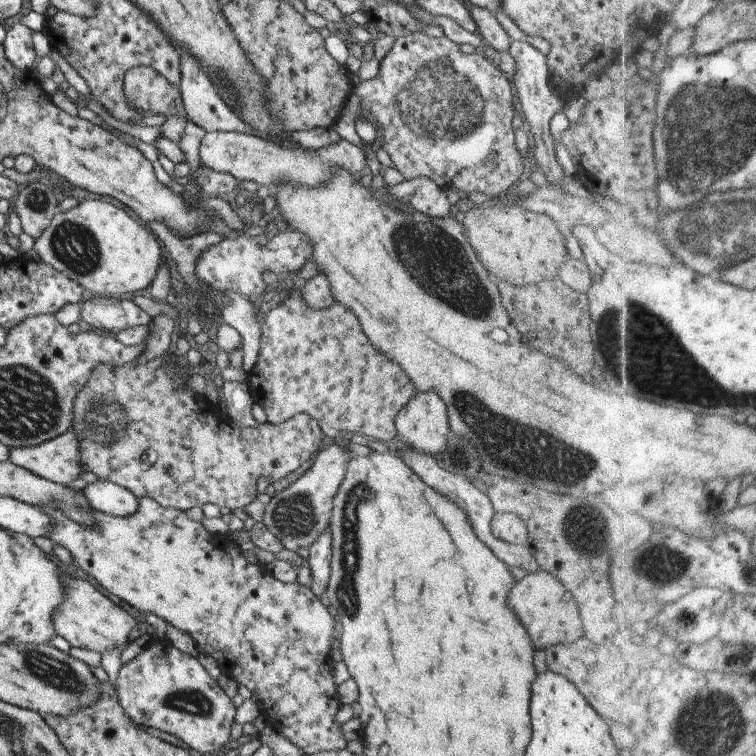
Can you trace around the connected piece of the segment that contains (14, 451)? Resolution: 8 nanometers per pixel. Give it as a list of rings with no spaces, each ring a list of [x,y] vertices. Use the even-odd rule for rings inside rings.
[[[70,430],[35,446],[9,448],[7,461],[63,486],[85,471],[80,463],[79,442]]]

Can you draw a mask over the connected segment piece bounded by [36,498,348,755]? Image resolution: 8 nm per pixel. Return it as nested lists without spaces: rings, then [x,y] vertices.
[[[139,498],[139,506],[136,511],[128,517],[114,517],[105,513],[95,511],[90,508],[91,516],[96,520],[96,524],[91,527],[84,527],[74,523],[67,516],[63,516],[63,512],[59,512],[53,506],[36,506],[45,512],[51,520],[53,520],[53,530],[50,532],[49,538],[53,544],[59,544],[66,548],[71,554],[73,561],[85,574],[94,578],[99,586],[102,586],[109,594],[117,596],[119,600],[123,600],[139,610],[139,612],[149,612],[162,618],[167,624],[177,628],[181,632],[186,632],[197,644],[199,652],[204,652],[212,656],[221,671],[236,680],[238,684],[243,684],[249,690],[251,696],[258,706],[258,711],[264,719],[266,726],[275,728],[277,732],[284,736],[291,744],[294,744],[303,755],[310,755],[321,751],[338,751],[345,749],[347,739],[343,736],[341,725],[335,721],[335,712],[341,706],[340,700],[336,696],[336,686],[333,683],[331,675],[331,667],[334,661],[330,657],[330,648],[333,644],[333,612],[323,606],[319,601],[319,597],[314,595],[314,592],[309,587],[304,587],[299,583],[282,583],[273,578],[271,571],[257,566],[257,564],[249,564],[245,561],[241,550],[234,541],[228,536],[222,536],[217,533],[209,533],[203,529],[199,521],[191,521],[185,516],[183,511],[171,508],[162,507],[150,498]]]

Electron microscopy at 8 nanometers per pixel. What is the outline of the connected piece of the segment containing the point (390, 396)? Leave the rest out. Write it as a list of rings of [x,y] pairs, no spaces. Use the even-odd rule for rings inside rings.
[[[298,284],[289,285],[283,302],[263,316],[257,359],[246,377],[245,384],[253,401],[263,408],[266,423],[281,424],[295,414],[307,414],[317,422],[326,443],[371,437],[394,445],[395,416],[413,394],[403,370],[399,376],[397,364],[381,358],[365,342],[351,310],[341,304],[323,310],[307,308]]]

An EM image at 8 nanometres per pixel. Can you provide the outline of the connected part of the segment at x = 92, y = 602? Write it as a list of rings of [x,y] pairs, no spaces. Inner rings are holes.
[[[71,576],[64,583],[64,601],[52,615],[52,623],[56,634],[67,640],[71,647],[86,648],[99,654],[122,648],[133,626],[138,626],[131,615],[109,601],[91,583]]]

